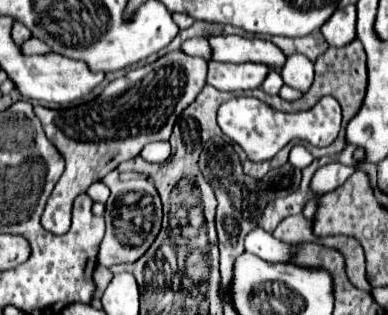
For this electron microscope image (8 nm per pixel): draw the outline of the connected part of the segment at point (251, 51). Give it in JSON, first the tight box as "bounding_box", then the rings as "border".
{"bounding_box":[208,35,286,69],"border":[[[218,35],[208,37],[212,47],[214,61],[226,63],[262,63],[270,69],[282,69],[286,55],[270,41],[264,39],[248,39],[240,35]]]}

